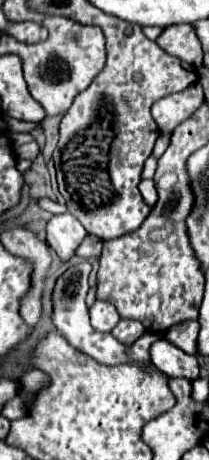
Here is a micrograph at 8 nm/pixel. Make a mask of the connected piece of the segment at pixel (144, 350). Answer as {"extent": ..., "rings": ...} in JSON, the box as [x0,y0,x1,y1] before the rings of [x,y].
{"extent":[53,262,159,368],"rings":[[[81,262],[71,266],[69,270],[65,270],[53,288],[53,326],[57,328],[57,332],[61,332],[61,336],[79,352],[91,356],[93,360],[105,364],[105,366],[117,366],[117,364],[137,364],[141,368],[147,368],[151,364],[149,360],[149,346],[159,338],[153,332],[145,332],[141,338],[137,338],[133,344],[121,344],[117,338],[111,336],[111,332],[97,332],[91,322],[89,322],[89,312],[87,312],[87,304],[85,304],[85,296],[89,290],[89,272],[91,272],[91,264],[89,262]]]}

